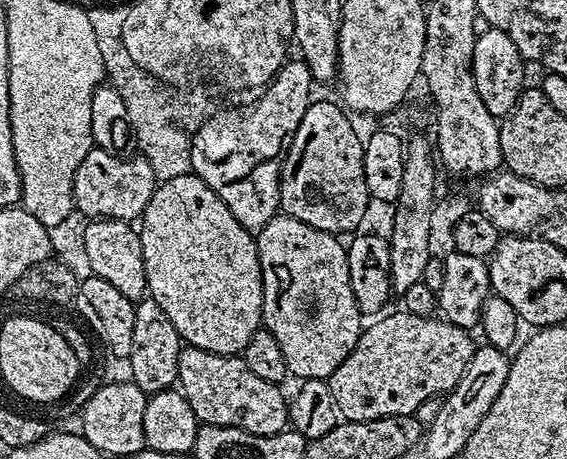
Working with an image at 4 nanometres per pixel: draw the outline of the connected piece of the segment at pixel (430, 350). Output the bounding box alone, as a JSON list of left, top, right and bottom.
[329,309,475,421]

